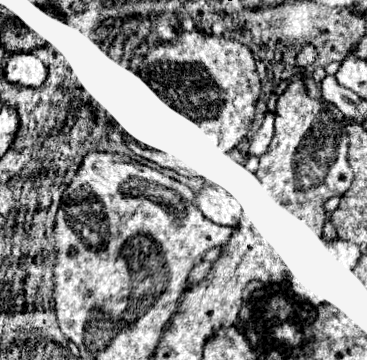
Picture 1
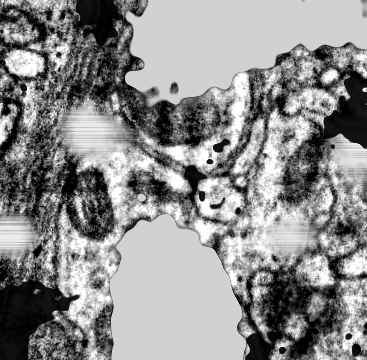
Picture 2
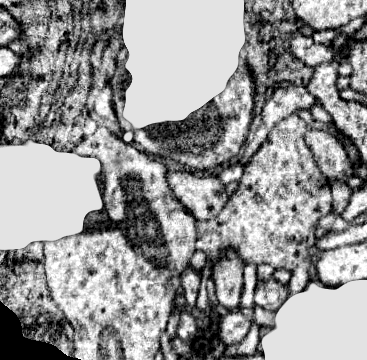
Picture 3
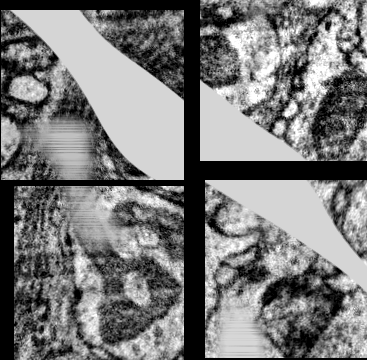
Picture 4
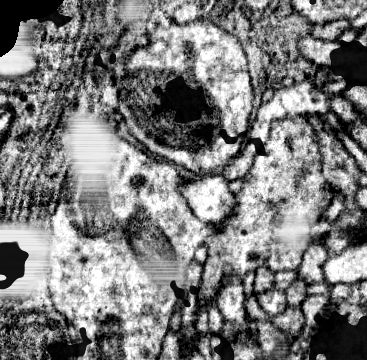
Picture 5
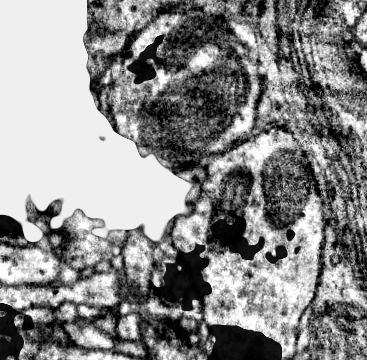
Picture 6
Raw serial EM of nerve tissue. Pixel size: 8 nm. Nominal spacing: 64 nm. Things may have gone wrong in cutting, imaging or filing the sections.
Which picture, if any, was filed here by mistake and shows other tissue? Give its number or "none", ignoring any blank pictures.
none

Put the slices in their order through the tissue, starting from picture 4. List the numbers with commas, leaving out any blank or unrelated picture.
4, 1, 2, 5, 3, 6

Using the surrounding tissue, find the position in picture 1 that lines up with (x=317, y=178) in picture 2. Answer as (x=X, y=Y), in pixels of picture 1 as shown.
(x=333, y=161)

